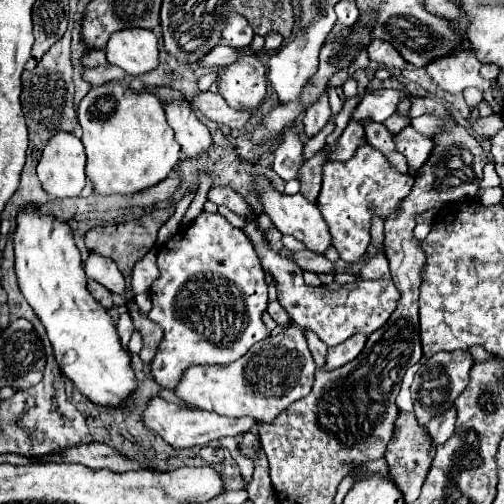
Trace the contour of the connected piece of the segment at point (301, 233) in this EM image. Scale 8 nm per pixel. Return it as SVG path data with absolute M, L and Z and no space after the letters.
M257 177L255 179L255 185L257 185L257 193L263 201L263 207L265 207L265 213L269 215L269 219L273 221L275 229L281 231L283 235L291 235L295 237L297 241L301 241L309 251L313 253L319 253L319 255L325 255L325 251L331 247L331 233L329 233L329 227L319 211L317 205L313 205L311 201L307 201L301 193L297 195L281 195L273 189L271 181L265 179L265 177Z

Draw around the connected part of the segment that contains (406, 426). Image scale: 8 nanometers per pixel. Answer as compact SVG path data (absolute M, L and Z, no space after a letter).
M413 413L411 415L399 415L399 419L395 421L393 437L387 445L385 459L389 463L389 475L395 481L395 487L401 491L405 503L413 503L419 497L423 477L427 475L427 469L431 467L431 451L433 451L431 445L427 445L427 433L415 421Z

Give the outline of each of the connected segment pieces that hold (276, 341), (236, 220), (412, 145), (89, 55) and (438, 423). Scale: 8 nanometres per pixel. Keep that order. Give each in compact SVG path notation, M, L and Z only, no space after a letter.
M297 325L287 327L279 335L271 335L267 341L255 343L239 361L229 365L191 367L183 375L175 393L187 405L215 411L225 417L255 417L259 423L273 421L287 405L305 397L311 391L315 373L315 361L307 347L307 339Z
M220 206L218 212L223 215L233 226L242 229L245 226L245 218L235 214L225 206Z
M409 125L407 129L403 129L403 133L399 133L399 137L395 137L395 145L397 151L405 155L411 169L421 169L423 163L431 157L433 137L427 137Z
M85 49L85 55L81 57L83 67L99 67L105 65L105 49Z
M451 407L447 413L441 413L439 417L435 417L435 419L427 425L427 433L429 433L431 445L433 445L433 447L443 445L443 443L451 437L453 429L455 429L455 407Z

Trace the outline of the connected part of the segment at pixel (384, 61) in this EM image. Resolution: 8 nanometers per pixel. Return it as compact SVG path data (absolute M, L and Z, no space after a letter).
M375 39L369 49L369 59L371 61L377 61L379 65L383 67L397 67L397 69L403 69L407 63L403 61L403 57L393 49L393 45L389 45L387 41L381 41L381 39Z

